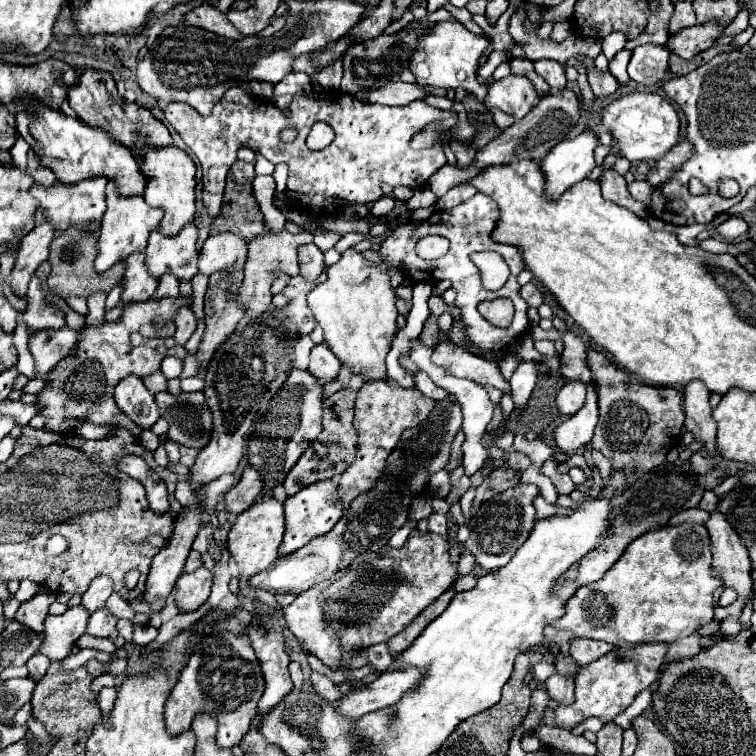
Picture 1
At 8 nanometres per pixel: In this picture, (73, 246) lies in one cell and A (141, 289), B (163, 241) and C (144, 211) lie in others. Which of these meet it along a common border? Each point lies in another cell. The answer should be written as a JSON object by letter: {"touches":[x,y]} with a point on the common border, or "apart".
{"A":{"touches":[124,270]},"B":"apart","C":{"touches":[96,257]}}

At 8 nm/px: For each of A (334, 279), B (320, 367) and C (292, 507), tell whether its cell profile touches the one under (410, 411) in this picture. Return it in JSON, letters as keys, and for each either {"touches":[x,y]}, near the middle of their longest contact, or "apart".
{"A":{"touches":[375,379]},"B":"apart","C":{"touches":[337,494]}}

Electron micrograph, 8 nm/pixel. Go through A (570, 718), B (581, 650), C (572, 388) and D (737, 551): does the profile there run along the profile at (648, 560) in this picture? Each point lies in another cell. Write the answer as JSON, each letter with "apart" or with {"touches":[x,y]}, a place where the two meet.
{"A":{"touches":[641,644]},"B":{"touches":[597,639]},"C":"apart","D":{"touches":[711,556]}}

